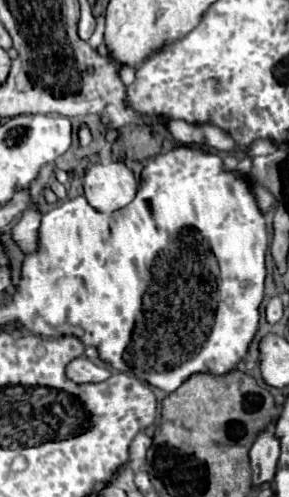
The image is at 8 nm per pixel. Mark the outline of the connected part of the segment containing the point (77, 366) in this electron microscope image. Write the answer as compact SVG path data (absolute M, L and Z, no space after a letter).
M75 358L67 364L67 376L73 382L83 384L83 382L103 382L111 376L111 372L107 368L101 368L101 366L93 364L87 358Z

